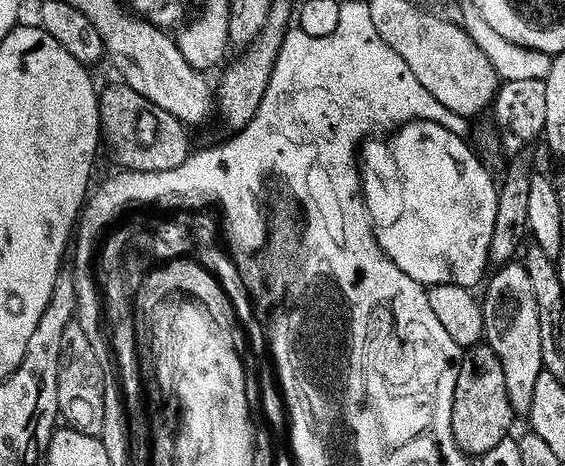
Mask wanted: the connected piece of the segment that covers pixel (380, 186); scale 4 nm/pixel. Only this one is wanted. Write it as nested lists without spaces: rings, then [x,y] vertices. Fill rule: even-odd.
[[[407,121],[392,134],[389,142],[373,141],[369,139],[359,149],[359,172],[361,175],[361,191],[365,203],[365,212],[373,224],[373,234],[377,236],[377,242],[381,250],[411,279],[415,279],[423,286],[431,285],[458,285],[464,289],[473,289],[482,284],[486,276],[485,269],[489,265],[489,248],[491,247],[491,235],[495,231],[495,215],[497,214],[498,186],[493,185],[490,170],[485,168],[480,157],[471,148],[470,142],[460,133],[447,131],[439,123],[430,121]]]

